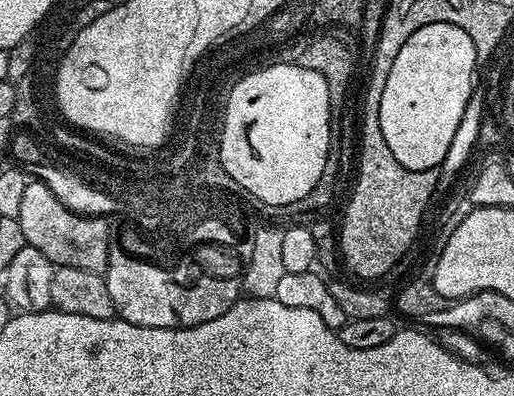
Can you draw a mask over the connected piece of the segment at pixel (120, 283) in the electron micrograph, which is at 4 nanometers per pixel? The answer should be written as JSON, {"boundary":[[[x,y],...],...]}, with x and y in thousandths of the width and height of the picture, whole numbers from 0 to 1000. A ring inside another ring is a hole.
{"boundary":[[[214,631],[202,699],[210,717],[210,747],[218,747],[224,795],[267,823],[354,833],[362,823],[387,823],[405,808],[420,808],[420,798],[436,798],[451,768],[467,760],[467,712],[461,699],[438,697],[426,710],[393,707],[381,722],[366,722],[362,737],[358,722],[350,722],[354,712],[342,712],[342,697],[350,692],[331,692],[327,702],[335,707],[327,707],[315,682],[274,672],[239,652],[230,631]]]}

